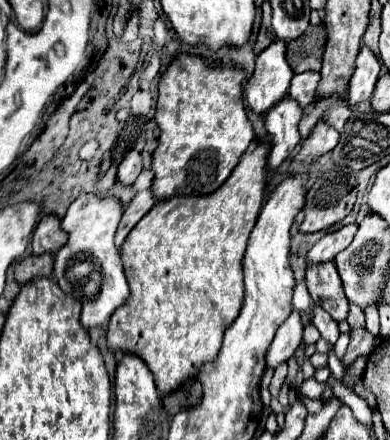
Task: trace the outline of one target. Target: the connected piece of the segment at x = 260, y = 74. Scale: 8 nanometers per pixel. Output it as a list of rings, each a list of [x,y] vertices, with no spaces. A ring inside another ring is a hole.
[[[275,40],[257,56],[257,66],[245,84],[245,100],[255,114],[265,114],[289,92],[293,72],[285,60],[285,42]]]

